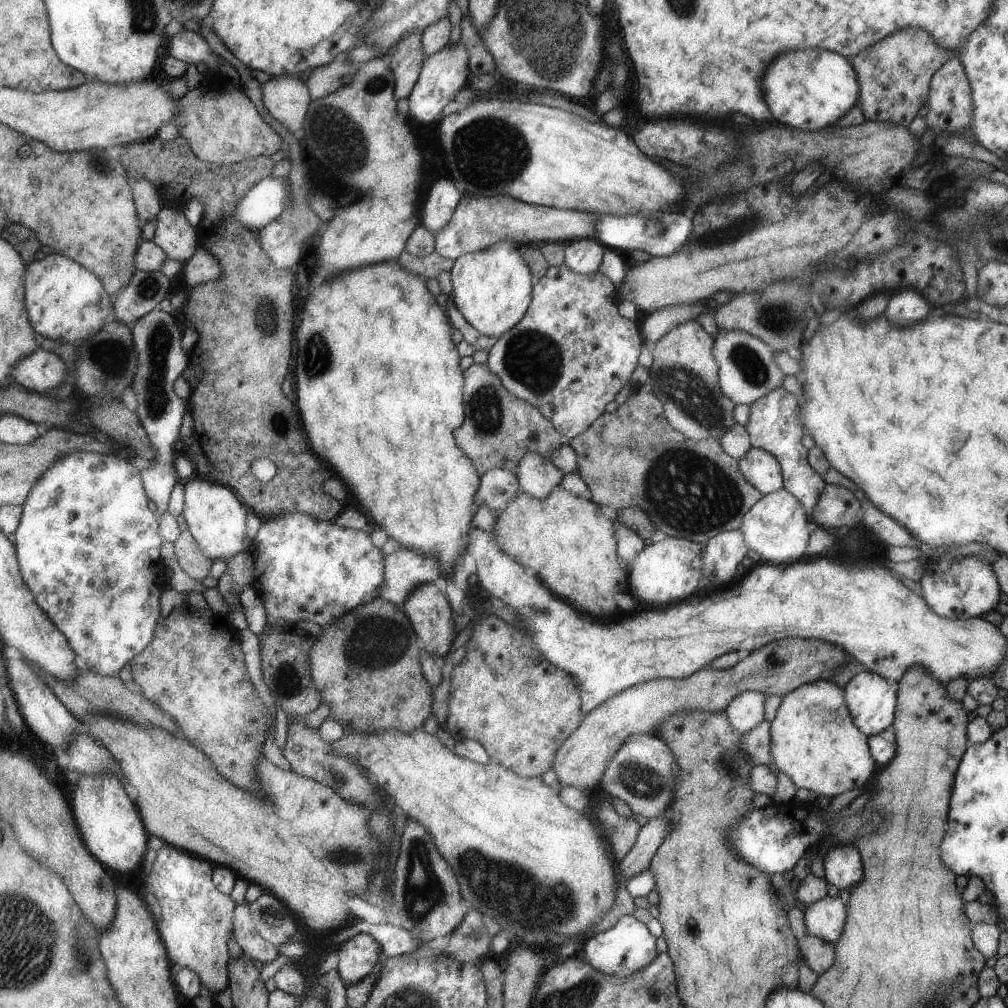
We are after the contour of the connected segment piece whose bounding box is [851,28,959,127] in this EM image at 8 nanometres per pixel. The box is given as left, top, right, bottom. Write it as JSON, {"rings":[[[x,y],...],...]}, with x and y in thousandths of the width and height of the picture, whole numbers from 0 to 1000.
{"rings":[[[901,28],[899,32],[889,32],[883,40],[875,40],[875,44],[867,44],[867,48],[847,54],[844,61],[854,84],[850,104],[859,120],[887,121],[902,126],[917,101],[921,101],[926,75],[950,53],[931,48],[917,30]]]}

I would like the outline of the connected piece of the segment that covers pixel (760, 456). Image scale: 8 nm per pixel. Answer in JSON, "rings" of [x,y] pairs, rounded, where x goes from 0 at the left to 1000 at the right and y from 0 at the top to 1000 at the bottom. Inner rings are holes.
{"rings":[[[744,444],[731,459],[740,476],[758,491],[774,487],[779,482],[774,457],[756,444]]]}

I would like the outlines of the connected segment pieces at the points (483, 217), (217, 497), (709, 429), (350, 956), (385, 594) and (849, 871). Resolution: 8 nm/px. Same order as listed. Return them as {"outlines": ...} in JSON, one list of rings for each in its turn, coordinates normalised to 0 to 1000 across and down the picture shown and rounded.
{"outlines":[[[[504,193],[460,194],[450,207],[446,220],[437,230],[432,231],[432,249],[452,258],[458,253],[486,246],[488,242],[506,238],[514,243],[534,243],[546,240],[591,237],[591,218],[594,212],[575,210],[572,208],[553,207],[528,203],[512,198]]],[[[191,472],[183,477],[182,511],[187,525],[202,552],[212,556],[225,558],[242,546],[244,532],[244,504],[238,500],[238,494],[222,480],[206,477]]],[[[687,317],[687,319],[675,321],[673,325],[663,329],[646,344],[648,361],[644,367],[644,378],[660,404],[662,420],[688,438],[702,437],[702,435],[713,437],[730,421],[726,411],[728,399],[712,383],[712,361],[706,353],[706,343],[708,343],[707,334],[690,317]]],[[[353,927],[335,940],[335,966],[344,977],[367,971],[379,953],[378,937],[366,927]]],[[[397,544],[391,548],[380,549],[382,574],[377,583],[377,592],[398,602],[403,593],[417,583],[438,571],[437,556],[419,546]]],[[[824,839],[815,853],[818,857],[818,872],[831,883],[843,882],[855,875],[854,847],[846,839]]]]}

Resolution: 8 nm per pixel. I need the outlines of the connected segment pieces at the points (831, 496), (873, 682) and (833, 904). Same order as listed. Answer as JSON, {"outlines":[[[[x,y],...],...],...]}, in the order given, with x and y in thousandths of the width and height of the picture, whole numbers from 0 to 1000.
{"outlines":[[[[820,480],[808,504],[808,516],[805,518],[818,525],[843,525],[852,519],[848,518],[848,513],[853,507],[853,499],[843,486]]],[[[857,665],[847,670],[837,682],[838,696],[846,710],[847,718],[859,728],[867,730],[885,721],[890,708],[890,678]]],[[[819,888],[797,903],[803,928],[828,937],[838,925],[841,903],[833,889]]]]}

